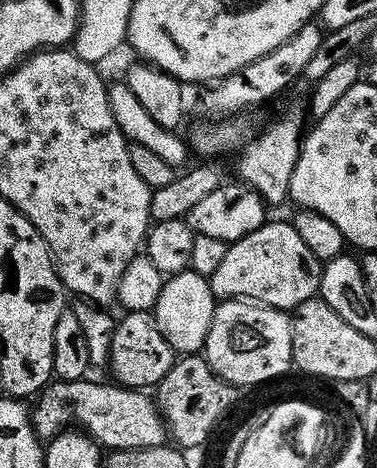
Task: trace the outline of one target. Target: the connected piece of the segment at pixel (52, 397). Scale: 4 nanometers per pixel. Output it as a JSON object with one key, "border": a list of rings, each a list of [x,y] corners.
{"border":[[[60,380],[48,383],[38,397],[39,405],[33,408],[33,427],[36,436],[50,438],[60,432],[70,429],[76,420],[78,427],[90,436],[100,449],[117,452],[131,452],[134,448],[162,448],[168,439],[169,433],[158,408],[155,407],[152,397],[146,391],[133,388],[124,388],[118,383],[98,384],[95,380]]]}

